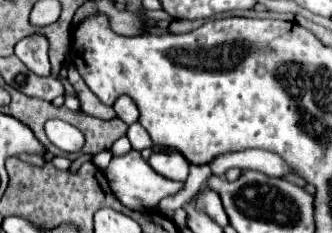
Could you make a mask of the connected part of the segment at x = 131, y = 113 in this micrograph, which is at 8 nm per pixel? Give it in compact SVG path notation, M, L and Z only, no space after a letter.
M118 97L118 101L114 103L114 111L126 125L136 123L138 117L140 117L140 111L138 111L136 103L130 97Z

